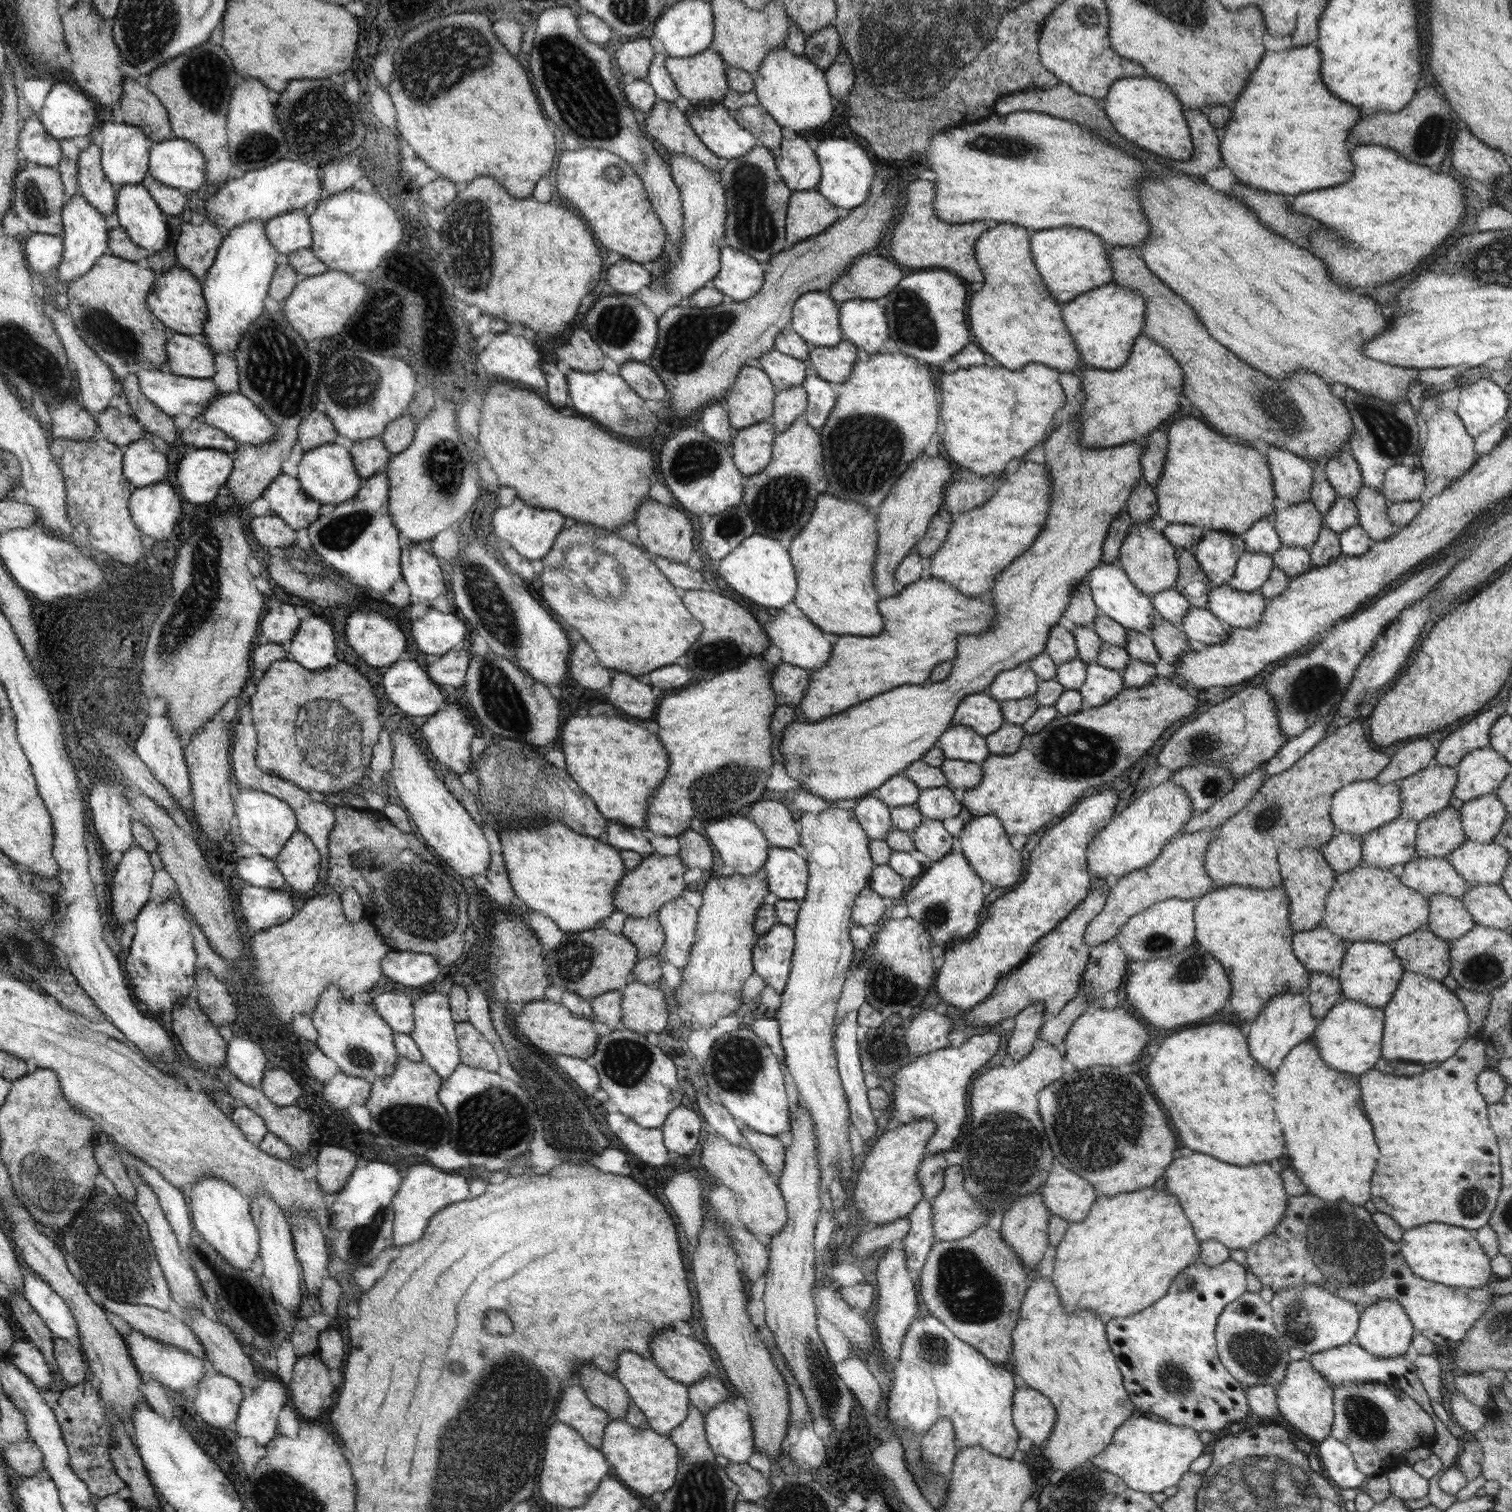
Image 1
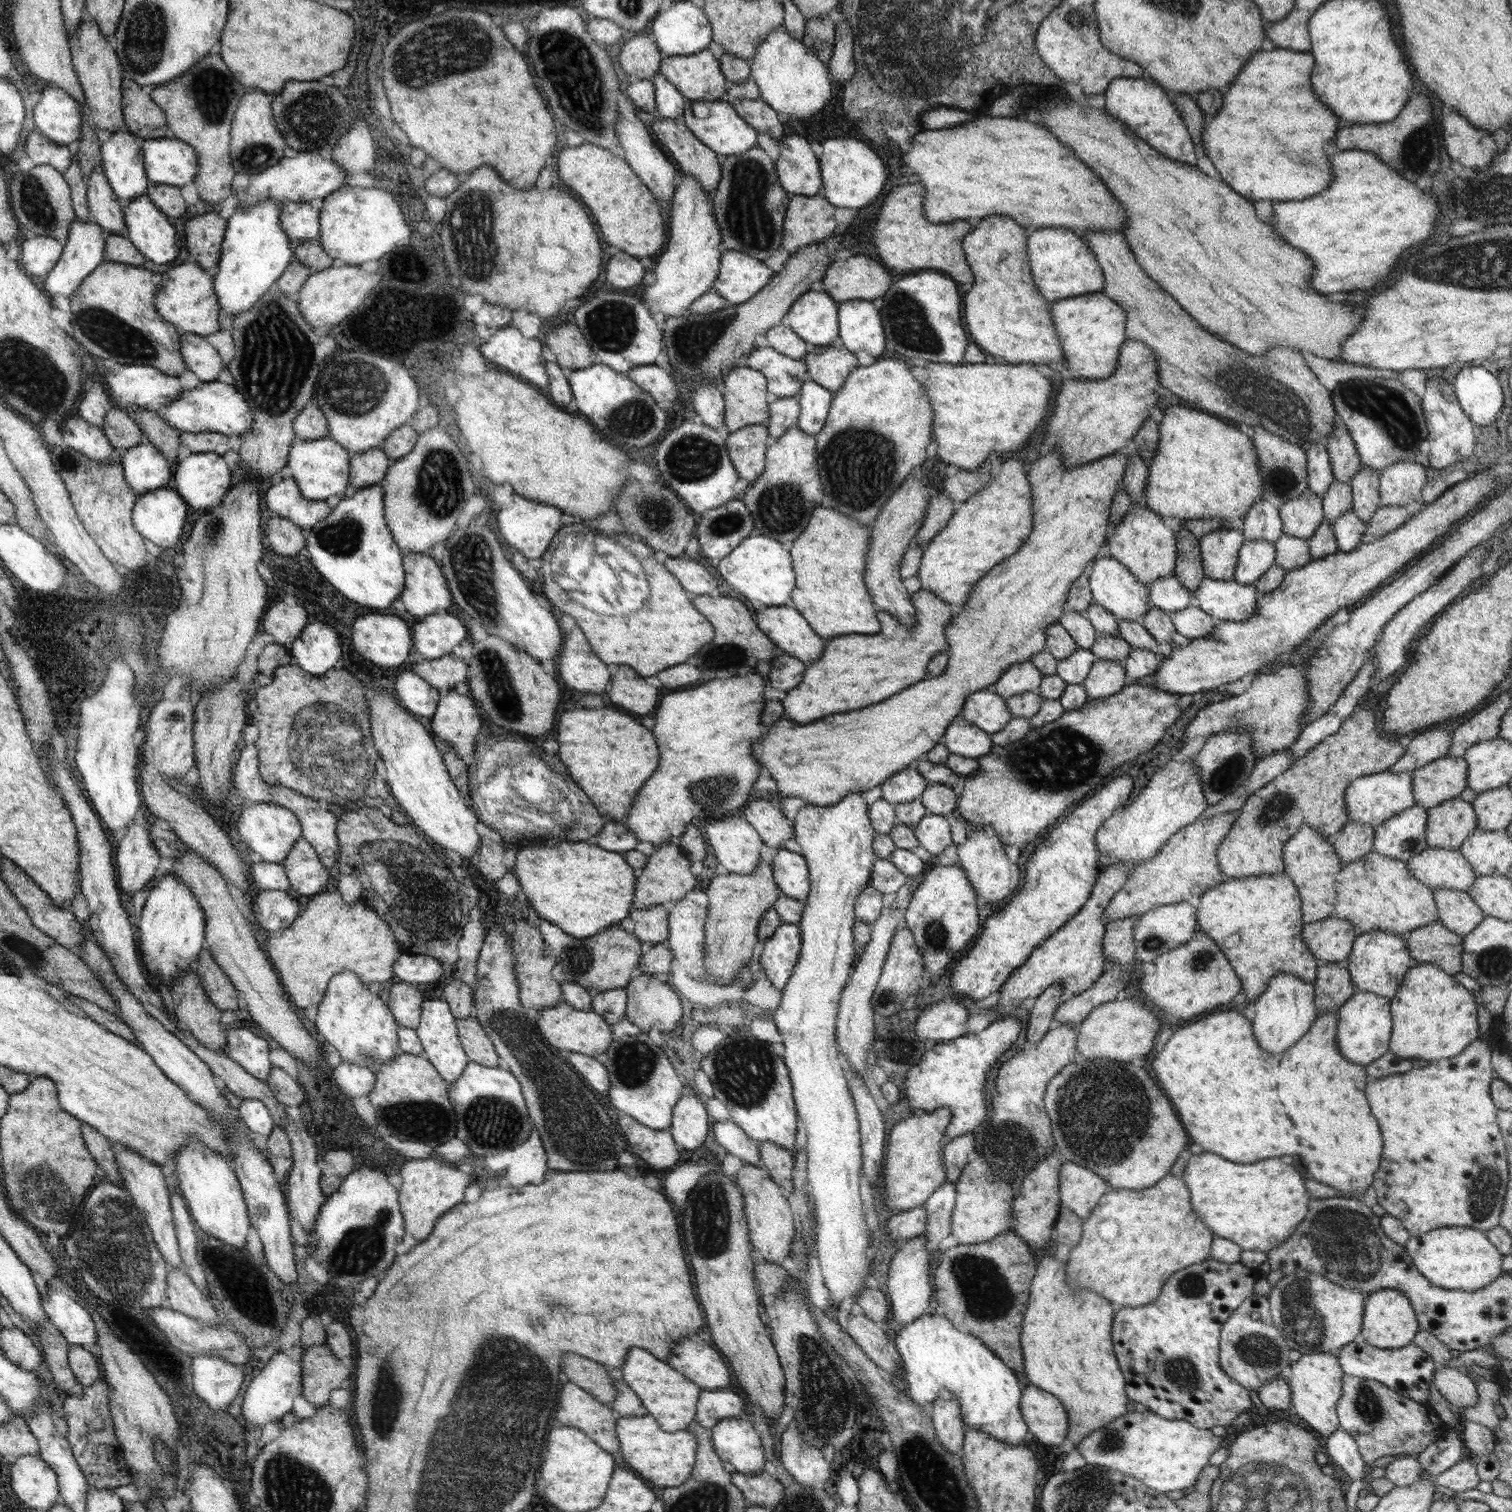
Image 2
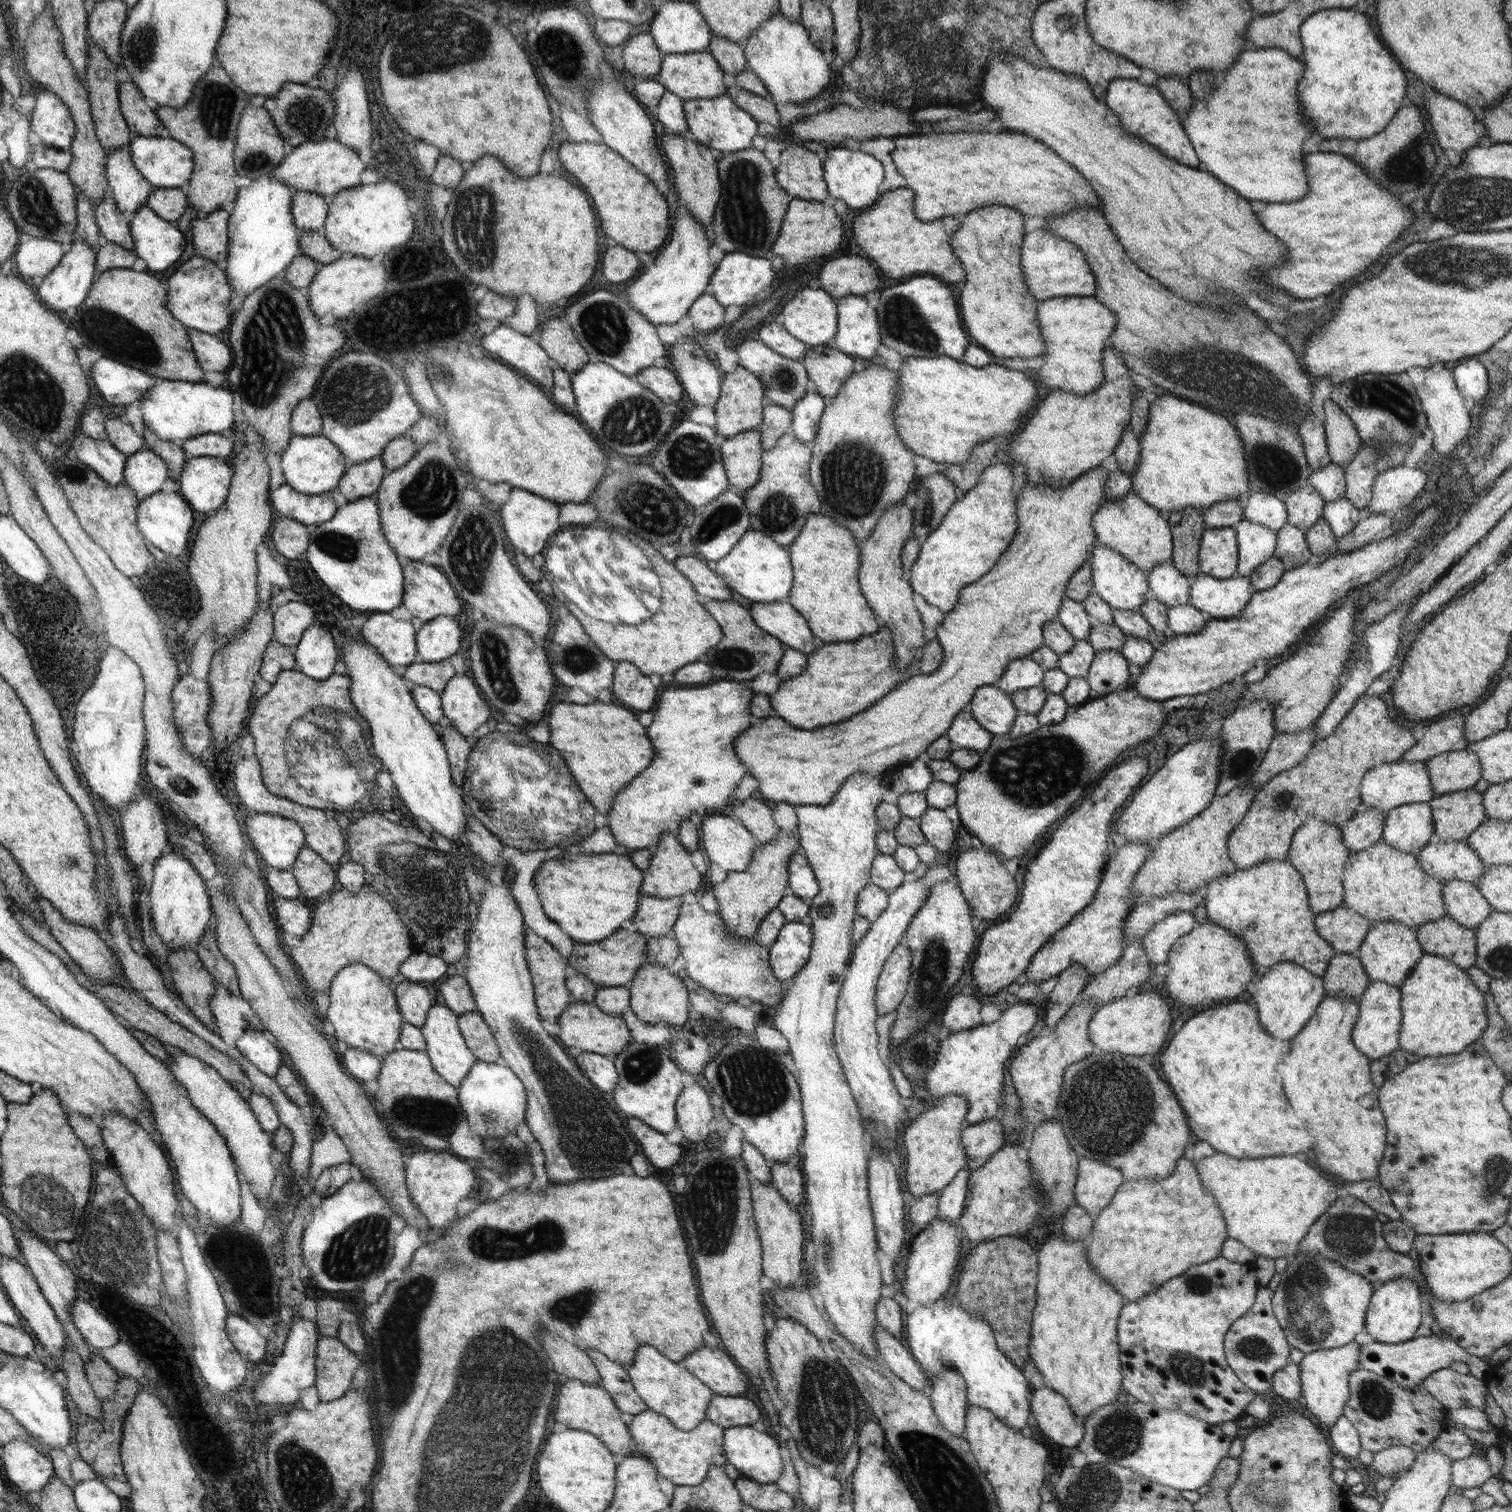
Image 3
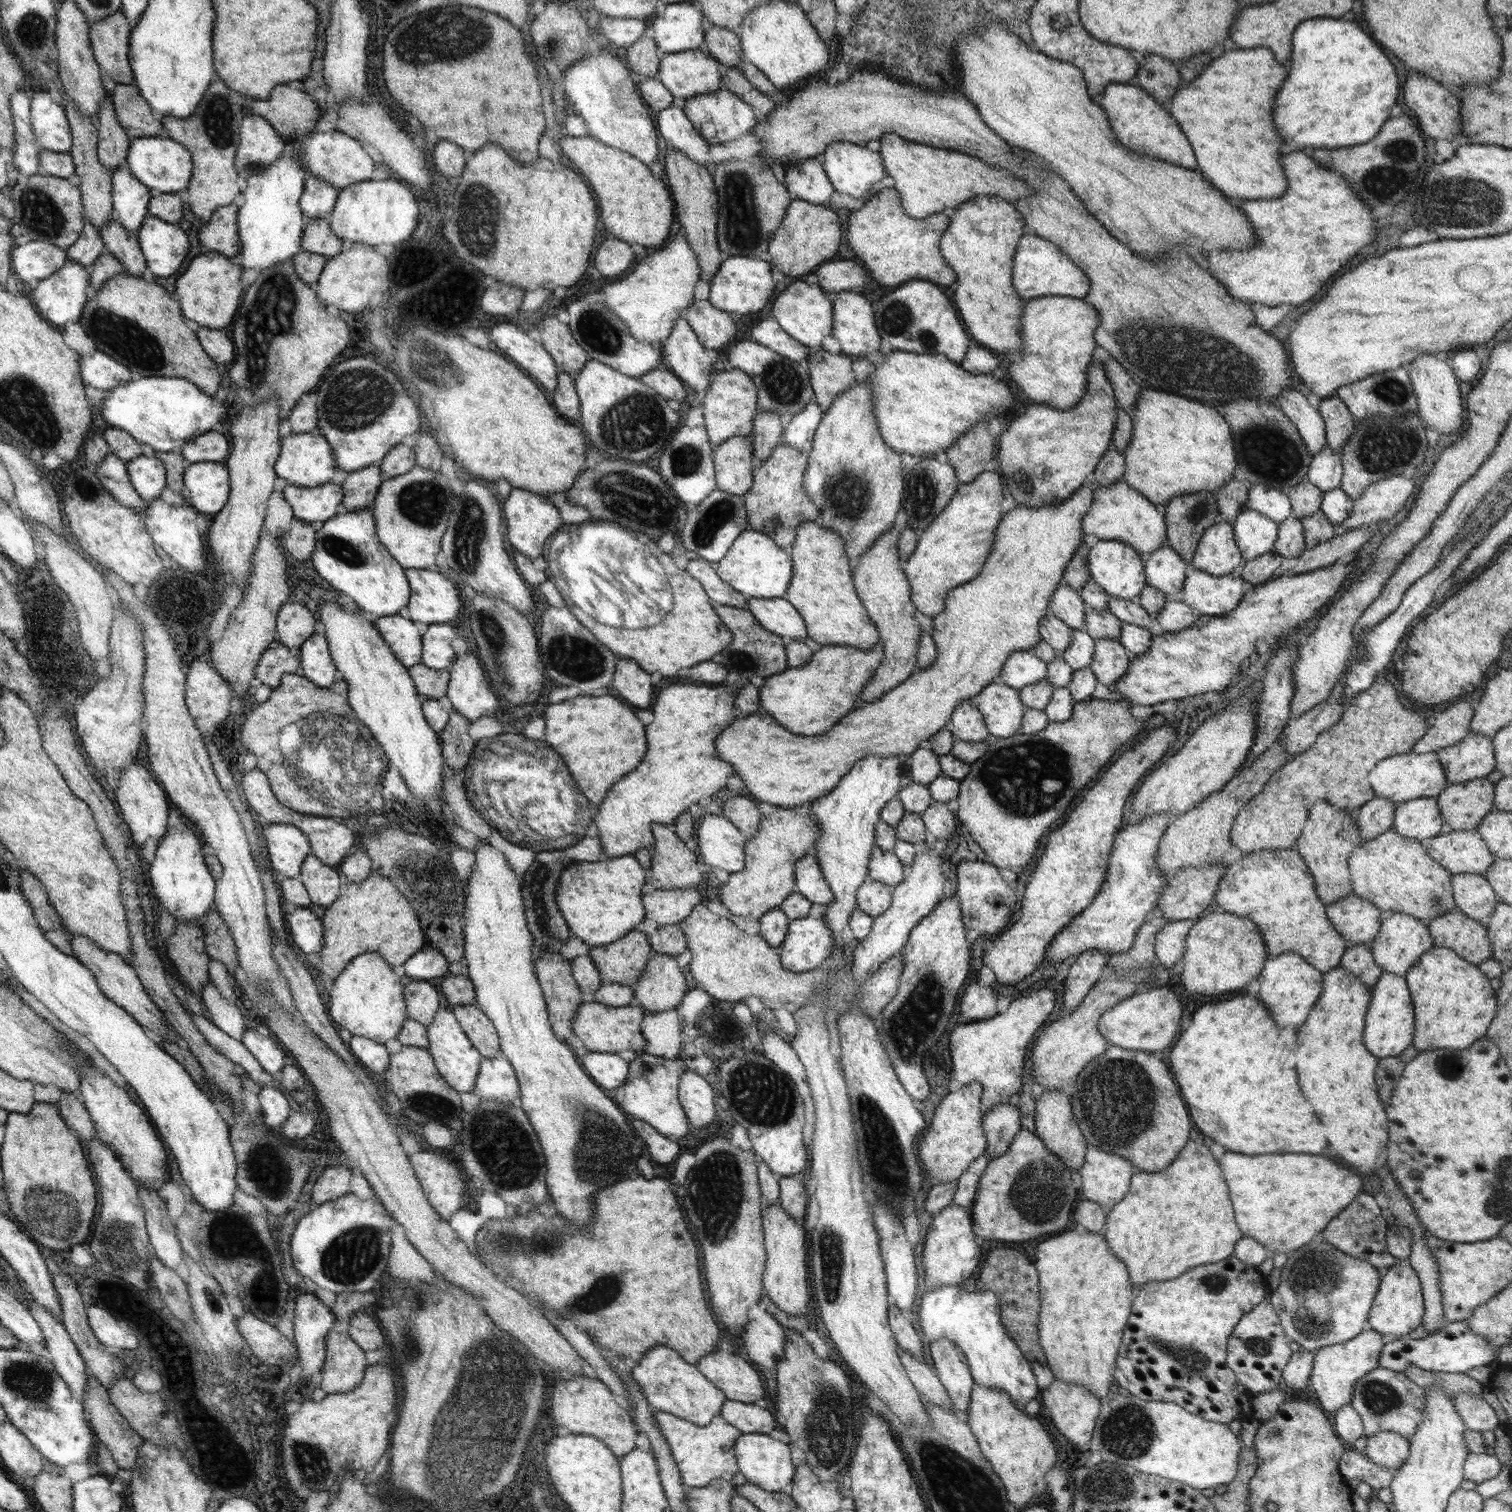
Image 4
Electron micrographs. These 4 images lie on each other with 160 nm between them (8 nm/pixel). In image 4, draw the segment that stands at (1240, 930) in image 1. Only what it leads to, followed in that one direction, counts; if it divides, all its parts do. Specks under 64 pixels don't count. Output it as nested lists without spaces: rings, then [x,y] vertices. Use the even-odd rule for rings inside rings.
[[[1257,850],[1227,865],[1215,890],[1214,902],[1234,916],[1249,918],[1260,931],[1270,958],[1296,953],[1316,970],[1326,973],[1339,966],[1350,947],[1328,921],[1327,905],[1316,894],[1315,880],[1299,850]]]

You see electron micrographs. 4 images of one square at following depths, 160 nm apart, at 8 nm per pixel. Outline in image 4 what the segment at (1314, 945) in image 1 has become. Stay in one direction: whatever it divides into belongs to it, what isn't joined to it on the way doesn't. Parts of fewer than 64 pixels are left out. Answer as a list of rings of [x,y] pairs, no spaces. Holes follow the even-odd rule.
[[[1353,892],[1328,904],[1326,914],[1328,921],[1350,946],[1375,940],[1385,916],[1367,898],[1360,898]]]

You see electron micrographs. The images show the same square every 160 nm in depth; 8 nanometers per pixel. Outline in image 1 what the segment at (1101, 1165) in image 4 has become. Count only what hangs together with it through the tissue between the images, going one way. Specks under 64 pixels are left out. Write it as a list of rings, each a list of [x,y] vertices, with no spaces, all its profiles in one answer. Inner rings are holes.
[[[1058,1162],[1050,1170],[1046,1182],[1039,1188],[1041,1202],[1052,1215],[1066,1222],[1082,1222],[1092,1203],[1096,1202],[1096,1189],[1081,1176],[1072,1174]]]

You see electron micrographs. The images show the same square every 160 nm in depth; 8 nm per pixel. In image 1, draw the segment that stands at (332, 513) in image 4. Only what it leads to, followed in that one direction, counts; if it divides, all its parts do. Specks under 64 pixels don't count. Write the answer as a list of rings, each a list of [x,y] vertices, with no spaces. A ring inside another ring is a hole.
[[[280,474],[262,496],[270,503],[273,514],[292,530],[308,528],[320,518],[320,502],[303,490],[297,478],[288,474]]]

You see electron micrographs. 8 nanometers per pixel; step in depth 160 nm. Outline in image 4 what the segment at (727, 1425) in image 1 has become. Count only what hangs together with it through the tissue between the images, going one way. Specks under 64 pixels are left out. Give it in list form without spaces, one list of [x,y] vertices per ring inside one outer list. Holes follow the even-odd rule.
[[[742,1433],[735,1444],[735,1457],[738,1459],[739,1472],[744,1475],[747,1483],[754,1484],[767,1491],[782,1492],[786,1486],[792,1484],[792,1476],[796,1474],[796,1468],[790,1458],[788,1444],[782,1444],[780,1440],[774,1440],[770,1436],[758,1433]]]

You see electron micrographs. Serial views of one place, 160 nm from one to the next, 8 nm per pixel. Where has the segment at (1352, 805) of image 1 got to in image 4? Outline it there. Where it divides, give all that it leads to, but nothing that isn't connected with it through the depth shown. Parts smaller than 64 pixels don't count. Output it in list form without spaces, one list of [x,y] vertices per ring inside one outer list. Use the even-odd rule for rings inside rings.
[[[1413,750],[1408,754],[1392,755],[1378,762],[1367,776],[1370,788],[1375,796],[1400,803],[1416,798],[1437,797],[1449,784],[1447,783],[1444,767],[1435,752],[1416,754]]]

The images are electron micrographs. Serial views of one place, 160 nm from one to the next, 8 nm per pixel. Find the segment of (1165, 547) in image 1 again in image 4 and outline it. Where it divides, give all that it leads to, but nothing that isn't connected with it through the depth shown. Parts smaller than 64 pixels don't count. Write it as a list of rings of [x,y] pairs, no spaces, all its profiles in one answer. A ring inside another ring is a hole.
[[[1118,479],[1108,487],[1097,486],[1094,489],[1092,505],[1082,519],[1082,528],[1085,534],[1093,534],[1099,540],[1119,540],[1129,544],[1138,554],[1150,554],[1167,544],[1167,523],[1163,509],[1152,505],[1145,496],[1132,489],[1123,479]]]

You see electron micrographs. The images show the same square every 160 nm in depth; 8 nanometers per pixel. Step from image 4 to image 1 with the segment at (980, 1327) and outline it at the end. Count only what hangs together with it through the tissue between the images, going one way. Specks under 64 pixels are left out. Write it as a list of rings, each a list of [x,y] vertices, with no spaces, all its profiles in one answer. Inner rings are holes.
[[[929,1315],[912,1322],[902,1342],[902,1353],[894,1362],[894,1383],[888,1387],[888,1421],[894,1428],[892,1435],[901,1438],[902,1431],[910,1431],[921,1437],[931,1427],[948,1418],[954,1426],[956,1451],[980,1446],[990,1454],[1011,1458],[1018,1448],[1020,1435],[1014,1426],[1012,1417],[1012,1397],[1016,1390],[1016,1375],[1012,1375],[1004,1366],[988,1360],[979,1350],[960,1340],[941,1319]]]

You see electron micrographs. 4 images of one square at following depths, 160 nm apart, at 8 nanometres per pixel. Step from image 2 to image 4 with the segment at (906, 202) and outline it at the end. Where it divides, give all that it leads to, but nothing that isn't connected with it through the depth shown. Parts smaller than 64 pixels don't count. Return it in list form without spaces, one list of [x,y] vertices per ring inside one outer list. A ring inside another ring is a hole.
[[[884,188],[880,194],[873,194],[866,206],[852,212],[848,218],[848,244],[856,256],[872,270],[884,286],[900,286],[908,280],[930,280],[940,286],[948,286],[956,280],[956,273],[940,254],[940,238],[948,228],[949,217],[936,213],[924,220],[914,220],[904,214],[904,202],[896,189]]]

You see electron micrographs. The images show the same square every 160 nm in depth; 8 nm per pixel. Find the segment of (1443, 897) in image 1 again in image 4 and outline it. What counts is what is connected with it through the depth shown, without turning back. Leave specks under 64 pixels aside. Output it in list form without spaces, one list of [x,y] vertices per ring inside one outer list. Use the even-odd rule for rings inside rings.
[[[1453,874],[1451,885],[1458,910],[1486,927],[1499,903],[1488,879],[1482,874]]]

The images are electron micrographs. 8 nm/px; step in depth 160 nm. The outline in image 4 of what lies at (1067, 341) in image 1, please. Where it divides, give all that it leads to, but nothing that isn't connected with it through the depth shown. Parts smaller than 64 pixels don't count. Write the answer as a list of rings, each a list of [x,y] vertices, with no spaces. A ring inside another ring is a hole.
[[[982,195],[971,198],[954,208],[954,215],[949,217],[948,234],[944,234],[944,258],[956,273],[958,288],[954,290],[954,302],[960,318],[964,320],[968,332],[978,344],[996,350],[1019,350],[1022,352],[1020,318],[1026,300],[1016,292],[1012,282],[1013,260],[1020,237],[1026,232],[1025,218],[1011,202],[992,195]]]

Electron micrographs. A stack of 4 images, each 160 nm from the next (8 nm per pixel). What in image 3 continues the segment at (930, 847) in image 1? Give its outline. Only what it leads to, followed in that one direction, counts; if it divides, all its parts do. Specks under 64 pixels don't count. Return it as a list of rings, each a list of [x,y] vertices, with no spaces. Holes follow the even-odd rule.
[[[929,806],[920,817],[920,822],[921,831],[927,843],[936,847],[940,852],[948,852],[954,846],[956,831],[945,810]]]

